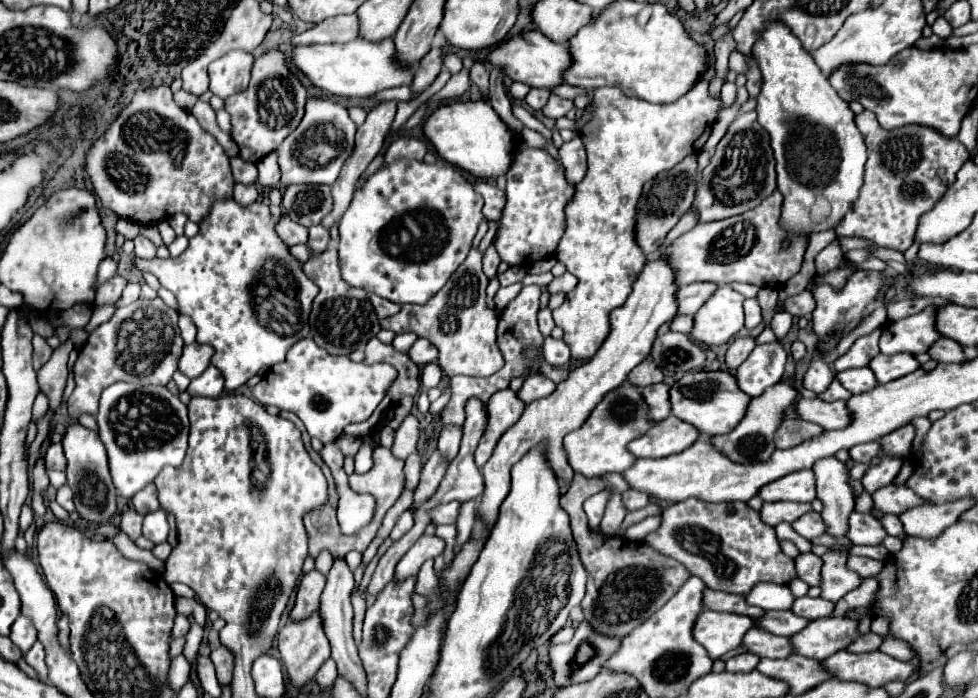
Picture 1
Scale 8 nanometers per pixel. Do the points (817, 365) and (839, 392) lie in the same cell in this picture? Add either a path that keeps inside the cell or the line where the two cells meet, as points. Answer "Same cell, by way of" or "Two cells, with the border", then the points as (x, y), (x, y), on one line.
Two cells, with the border (819, 396), (820, 394), (822, 394), (822, 392), (825, 392), (830, 387), (830, 384), (832, 383), (832, 380), (835, 377)

